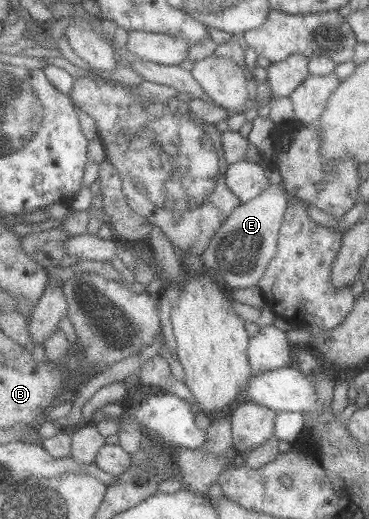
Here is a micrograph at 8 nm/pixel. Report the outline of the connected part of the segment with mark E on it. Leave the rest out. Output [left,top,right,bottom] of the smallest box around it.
[200,185,286,290]

